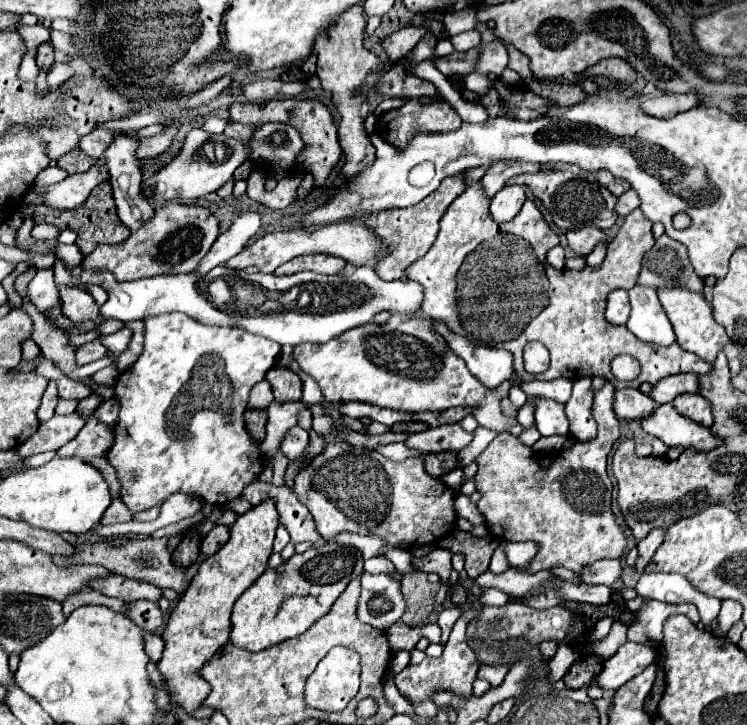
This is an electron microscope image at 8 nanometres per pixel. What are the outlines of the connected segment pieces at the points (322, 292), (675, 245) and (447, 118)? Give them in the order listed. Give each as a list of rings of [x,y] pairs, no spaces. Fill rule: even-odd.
[[[220,265],[206,275],[164,275],[126,283],[116,281],[112,273],[82,269],[80,281],[86,285],[100,285],[108,293],[108,301],[100,307],[104,321],[118,319],[128,323],[134,319],[180,311],[204,325],[242,327],[254,335],[292,347],[298,343],[326,343],[352,327],[370,323],[380,311],[410,317],[420,311],[420,301],[424,297],[422,287],[416,281],[382,281],[376,271],[366,265],[352,269],[350,275],[348,271],[336,275],[302,271],[284,277],[266,273],[250,275],[246,271],[224,269],[224,265]],[[214,283],[222,287],[220,295],[214,289],[210,293],[210,287],[218,287]]]
[[[668,235],[658,237],[654,247],[644,255],[638,283],[654,289],[680,285],[694,293],[704,291],[704,283],[698,279],[688,261],[686,247]]]
[[[410,99],[404,107],[380,115],[376,133],[390,145],[404,149],[416,133],[446,133],[456,131],[460,125],[462,119],[446,101],[422,105],[416,99]]]

